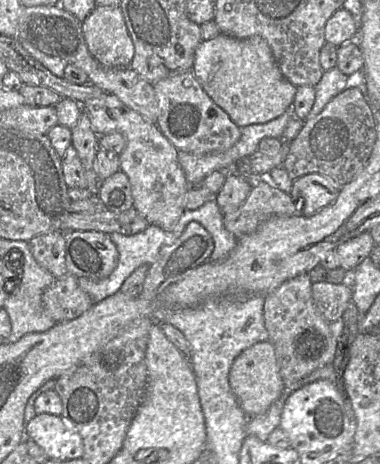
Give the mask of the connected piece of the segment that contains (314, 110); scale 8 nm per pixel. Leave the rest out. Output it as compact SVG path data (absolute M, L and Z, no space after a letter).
M337 67L324 71L320 81L314 86L315 101L307 118L313 118L319 114L333 97L351 84L351 80L352 78Z

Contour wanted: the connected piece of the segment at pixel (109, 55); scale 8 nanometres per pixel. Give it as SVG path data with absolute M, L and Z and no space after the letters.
M96 6L82 22L83 35L91 55L103 66L129 68L135 49L120 6Z

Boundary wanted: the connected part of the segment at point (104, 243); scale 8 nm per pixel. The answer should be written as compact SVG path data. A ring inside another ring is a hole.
M75 230L65 233L66 266L69 274L100 280L108 277L118 263L118 251L109 234Z

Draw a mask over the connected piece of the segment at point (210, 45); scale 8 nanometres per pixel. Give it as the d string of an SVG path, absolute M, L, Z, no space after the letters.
M224 33L202 40L192 71L209 97L239 127L268 122L292 105L296 86L281 72L267 41L259 35L236 38Z

